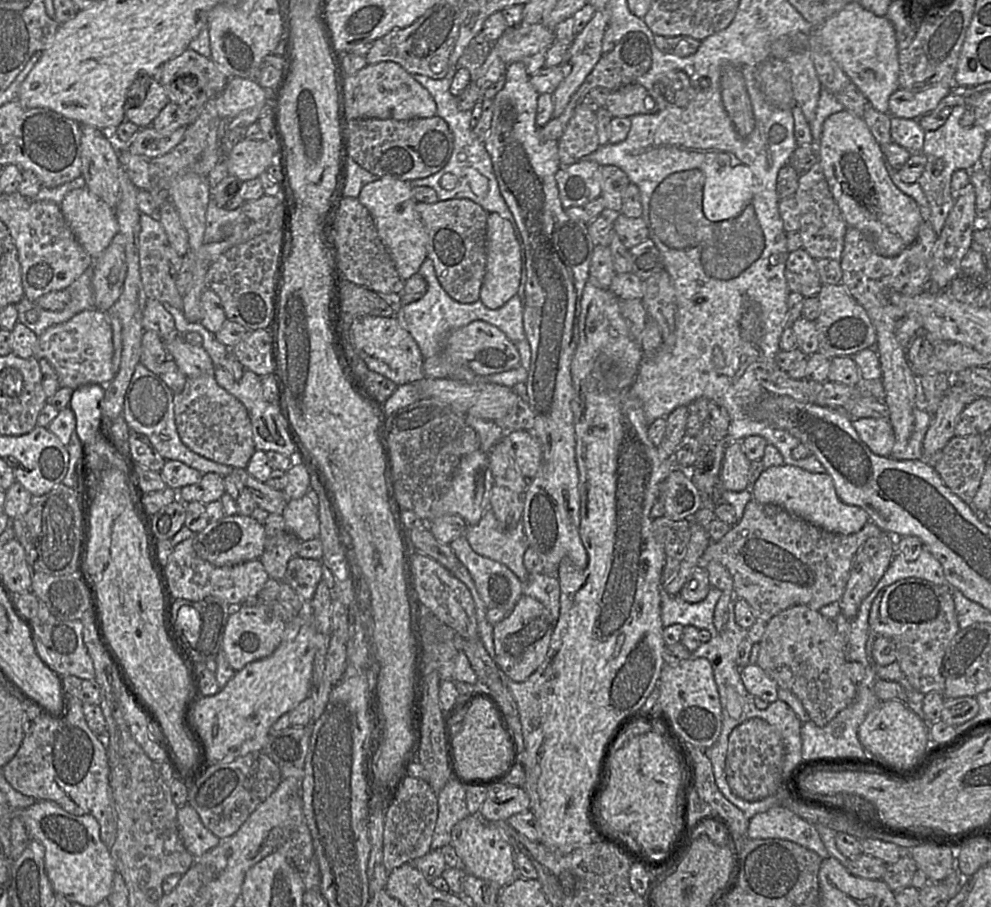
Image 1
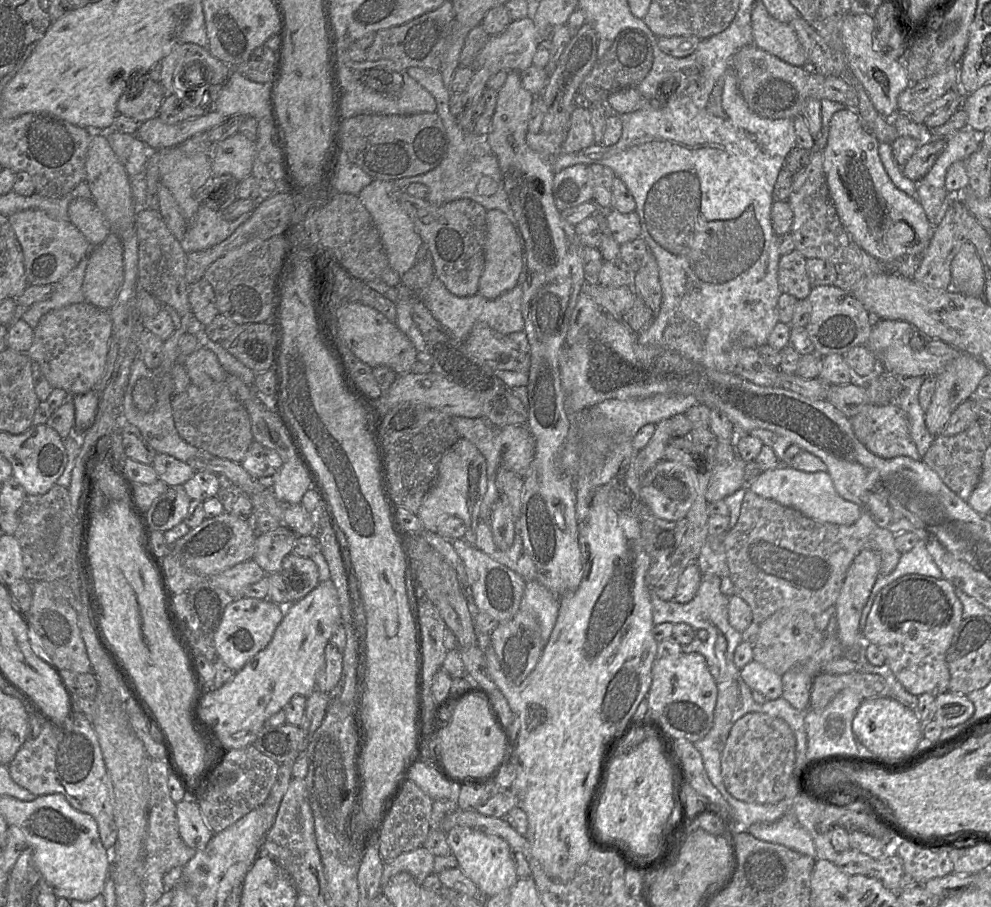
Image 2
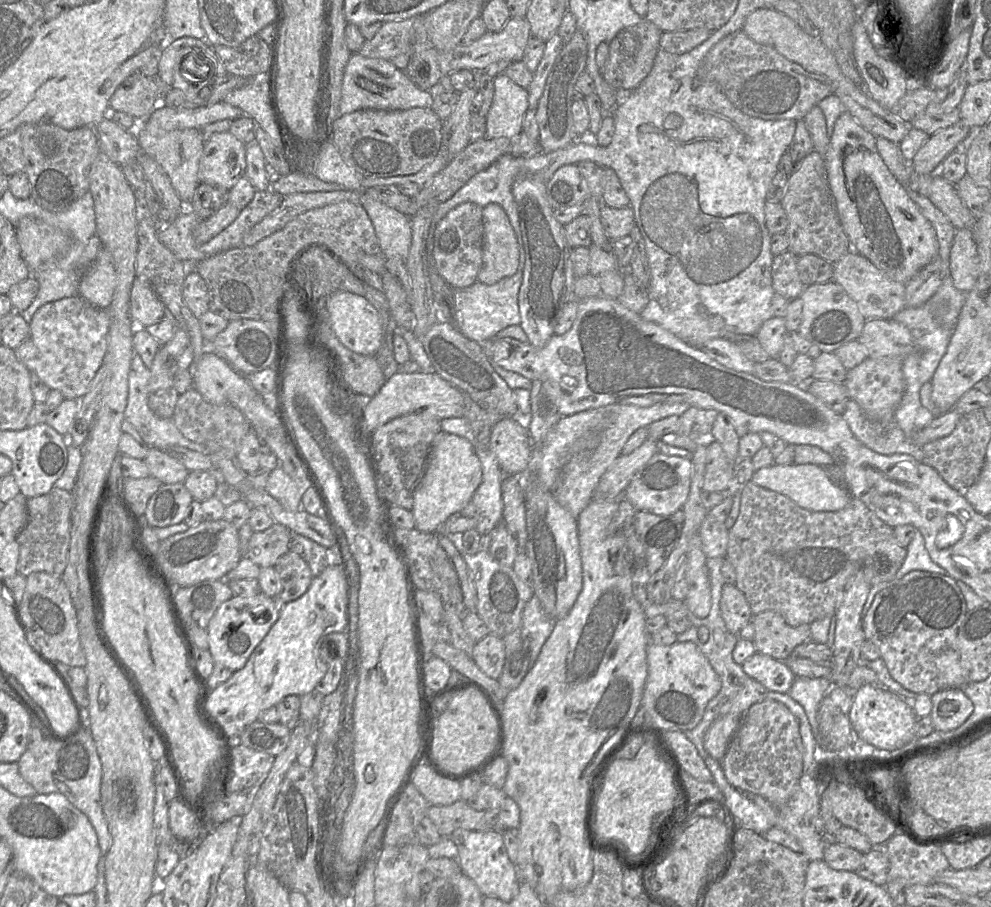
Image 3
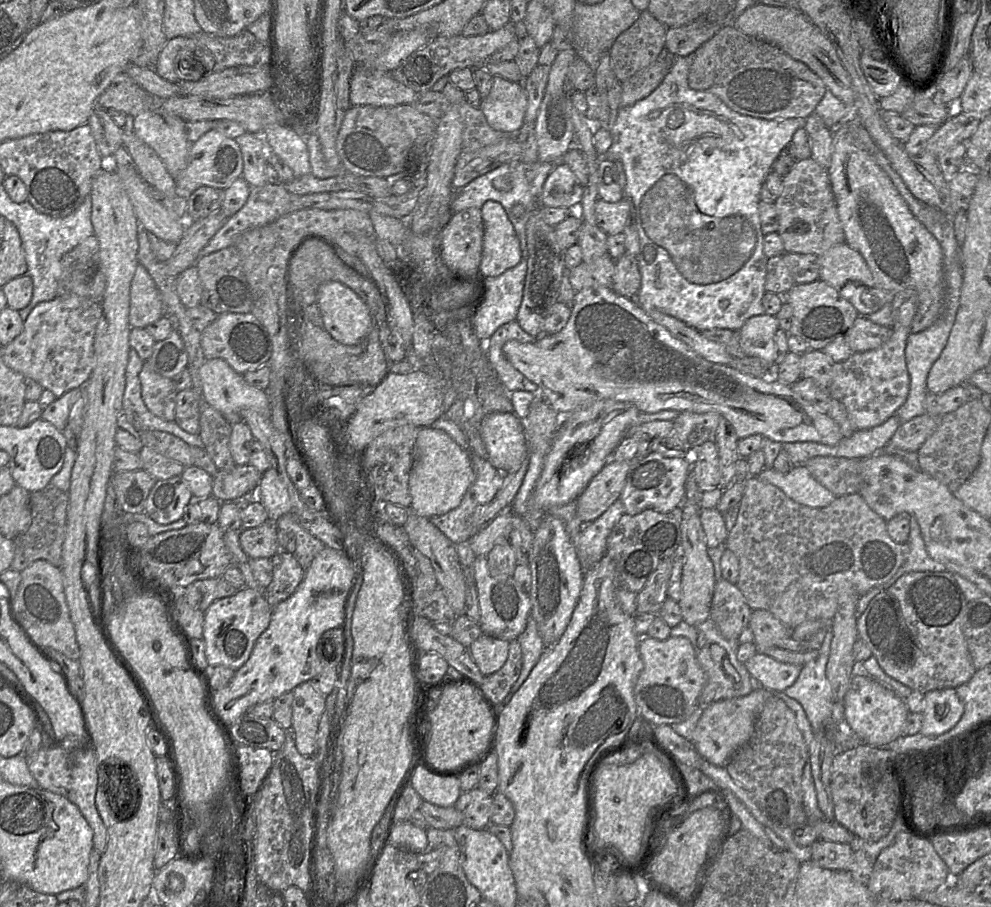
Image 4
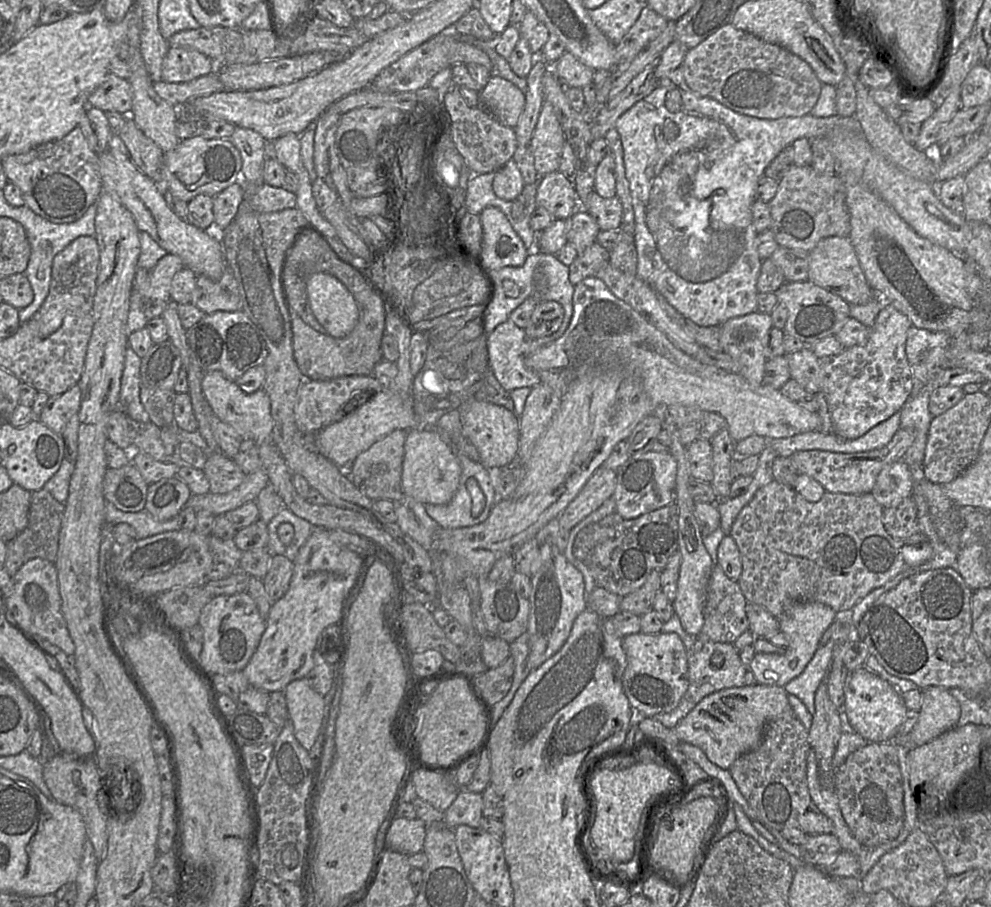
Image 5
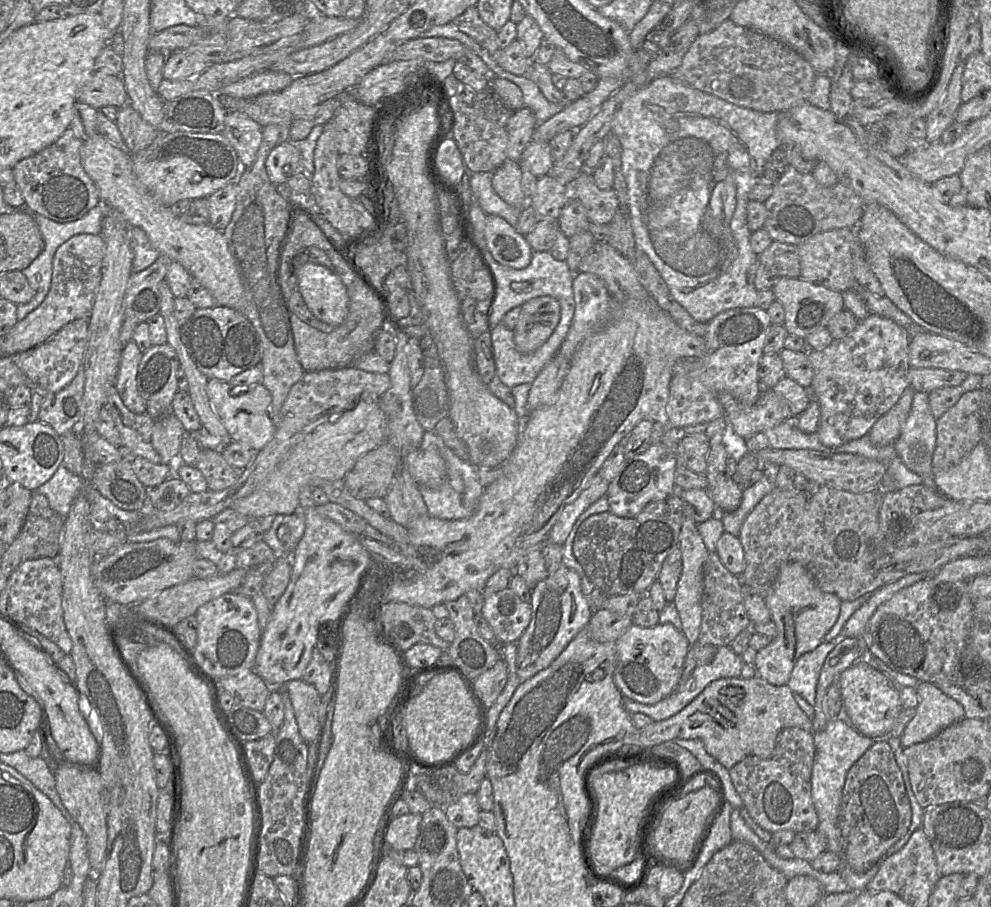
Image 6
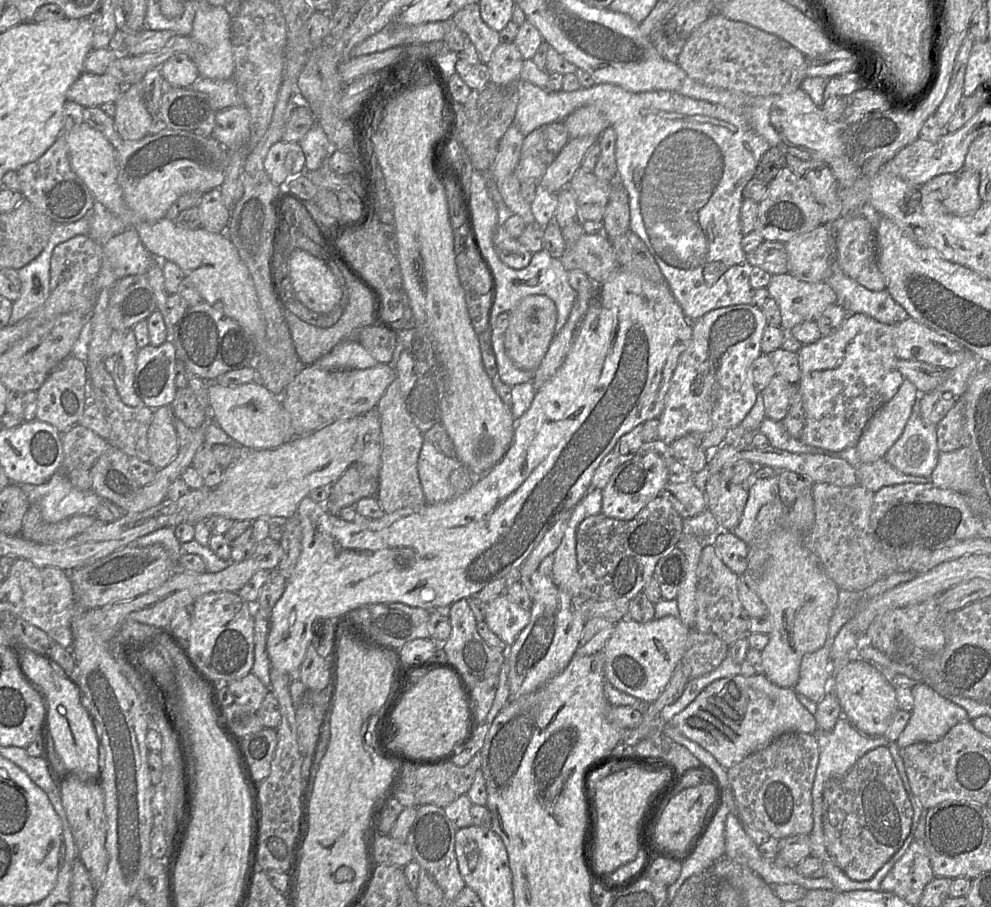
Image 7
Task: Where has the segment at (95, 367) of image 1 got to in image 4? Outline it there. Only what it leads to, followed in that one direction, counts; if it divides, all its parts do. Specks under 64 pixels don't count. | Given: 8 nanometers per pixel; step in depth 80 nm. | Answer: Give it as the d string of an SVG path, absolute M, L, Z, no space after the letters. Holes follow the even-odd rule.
M57 296L53 300L39 303L24 322L22 333L8 345L2 346L3 361L9 368L52 391L56 398L71 389L84 387L95 367L94 336L100 317L100 302L81 296Z

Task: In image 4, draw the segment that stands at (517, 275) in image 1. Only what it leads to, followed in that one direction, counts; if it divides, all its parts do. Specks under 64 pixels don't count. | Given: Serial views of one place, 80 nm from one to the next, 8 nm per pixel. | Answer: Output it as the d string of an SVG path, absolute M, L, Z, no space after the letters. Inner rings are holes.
M486 201L481 208L484 224L483 248L479 272L496 277L521 261L519 239L504 208Z

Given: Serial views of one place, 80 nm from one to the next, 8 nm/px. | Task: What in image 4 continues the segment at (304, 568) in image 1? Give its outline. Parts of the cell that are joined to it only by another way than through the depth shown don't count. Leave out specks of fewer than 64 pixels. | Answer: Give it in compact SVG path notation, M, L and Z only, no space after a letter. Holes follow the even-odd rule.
M280 550L272 558L273 578L265 588L265 596L272 606L287 599L303 579L305 570L290 552Z

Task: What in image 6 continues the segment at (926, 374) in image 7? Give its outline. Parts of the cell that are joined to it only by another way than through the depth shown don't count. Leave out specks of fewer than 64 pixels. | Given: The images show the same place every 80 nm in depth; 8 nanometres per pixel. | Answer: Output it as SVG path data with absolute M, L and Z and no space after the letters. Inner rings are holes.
M913 368L908 371L910 387L916 392L929 393L942 387L959 386L968 376L962 371L939 368Z

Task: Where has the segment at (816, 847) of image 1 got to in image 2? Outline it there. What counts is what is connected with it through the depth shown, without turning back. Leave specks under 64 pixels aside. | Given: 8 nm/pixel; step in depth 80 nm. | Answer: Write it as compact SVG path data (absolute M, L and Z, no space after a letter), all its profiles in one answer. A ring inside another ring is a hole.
M791 812L773 823L755 823L747 831L759 840L780 844L816 858L816 849L810 834Z

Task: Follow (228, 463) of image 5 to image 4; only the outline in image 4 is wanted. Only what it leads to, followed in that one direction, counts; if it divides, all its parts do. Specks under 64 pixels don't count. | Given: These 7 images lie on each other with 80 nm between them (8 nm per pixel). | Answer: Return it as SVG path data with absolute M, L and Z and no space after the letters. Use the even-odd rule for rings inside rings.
M236 465L230 471L218 471L213 477L212 496L222 503L241 500L256 491L262 475L250 465Z

